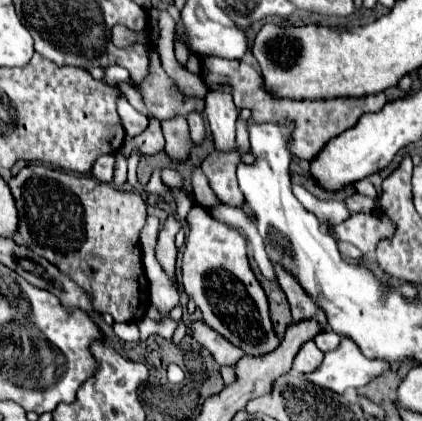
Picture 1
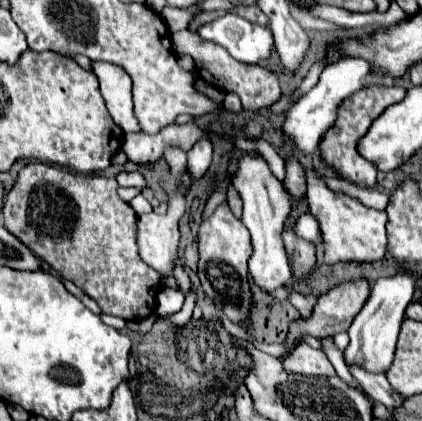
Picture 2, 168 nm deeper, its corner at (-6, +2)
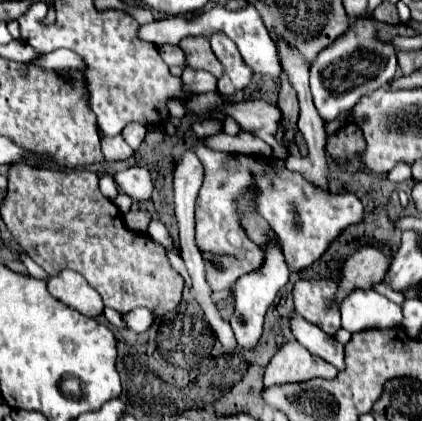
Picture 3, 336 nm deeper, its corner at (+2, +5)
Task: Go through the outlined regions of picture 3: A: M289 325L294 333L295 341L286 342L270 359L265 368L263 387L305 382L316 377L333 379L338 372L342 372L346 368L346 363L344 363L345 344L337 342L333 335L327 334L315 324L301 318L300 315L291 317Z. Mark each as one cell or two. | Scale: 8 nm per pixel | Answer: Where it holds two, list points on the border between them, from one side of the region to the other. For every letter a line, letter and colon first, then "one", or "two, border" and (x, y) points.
A: two, border (295, 341), (311, 353), (331, 363), (339, 371)

